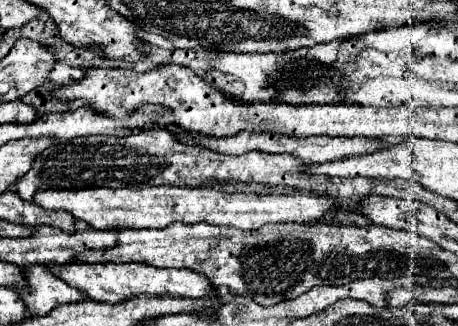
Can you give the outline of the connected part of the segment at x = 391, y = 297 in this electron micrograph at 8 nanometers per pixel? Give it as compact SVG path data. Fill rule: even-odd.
M394 289L392 293L388 293L386 303L388 303L390 307L402 307L402 305L406 305L408 301L412 301L412 297L414 297L414 295L406 295L406 289Z

